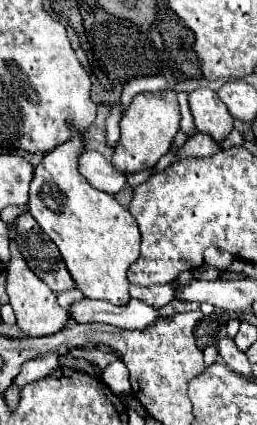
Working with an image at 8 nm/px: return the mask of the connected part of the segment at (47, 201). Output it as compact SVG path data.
M76 134L42 158L34 168L28 208L40 228L58 246L66 268L84 296L120 306L130 300L126 272L138 260L140 230L132 214L122 208L112 194L92 188L88 180L80 176L76 158L82 150L84 136Z

